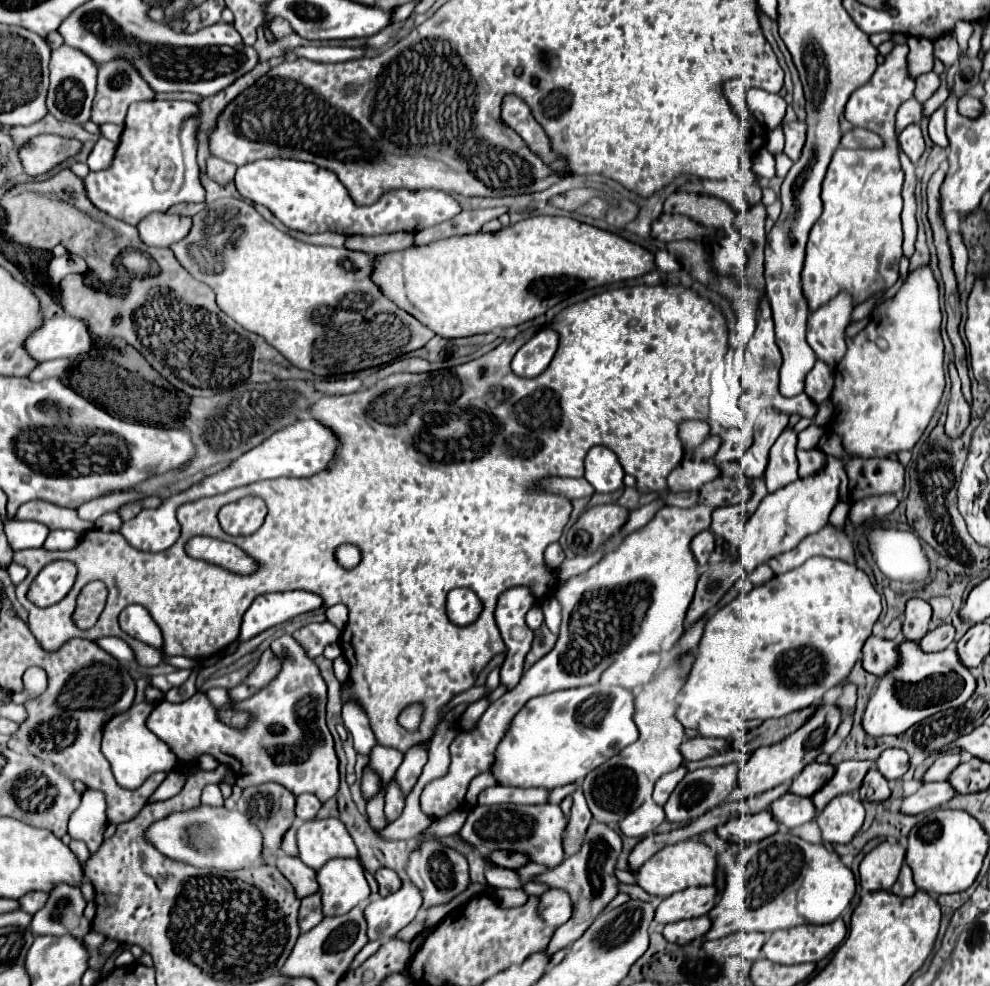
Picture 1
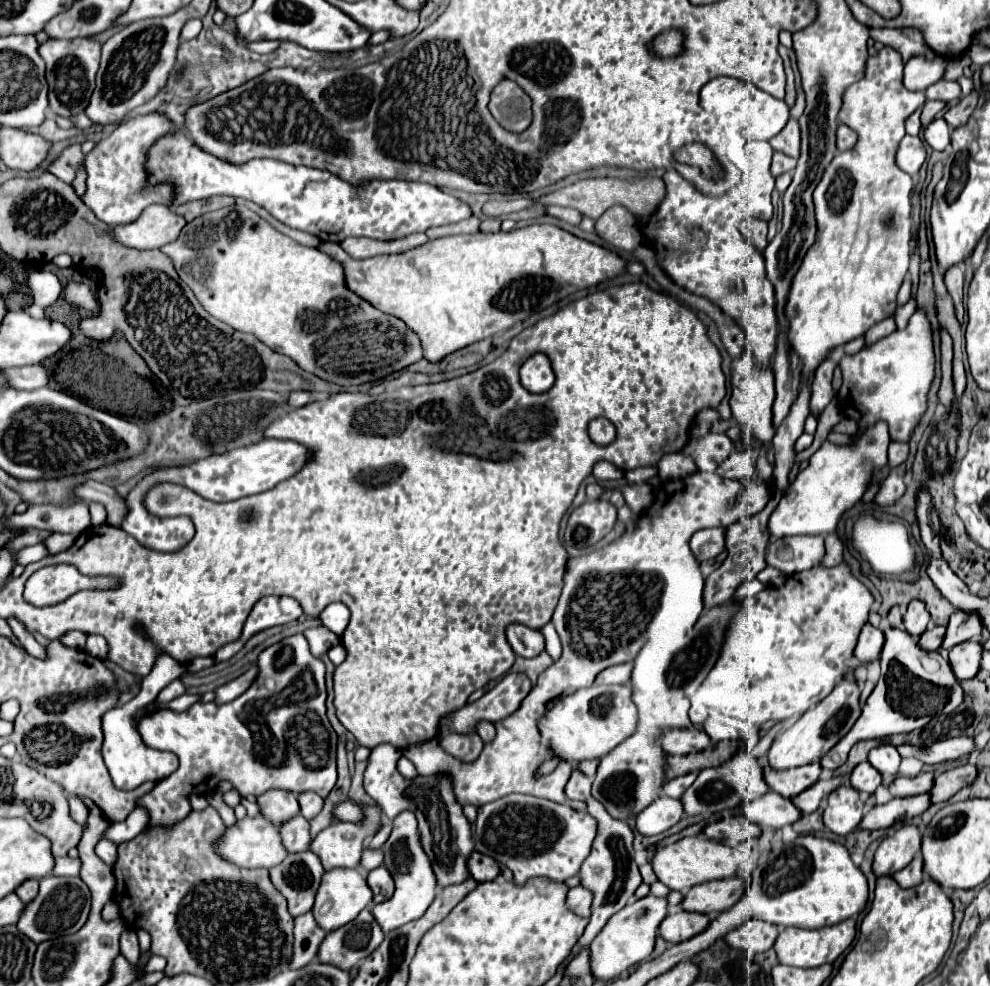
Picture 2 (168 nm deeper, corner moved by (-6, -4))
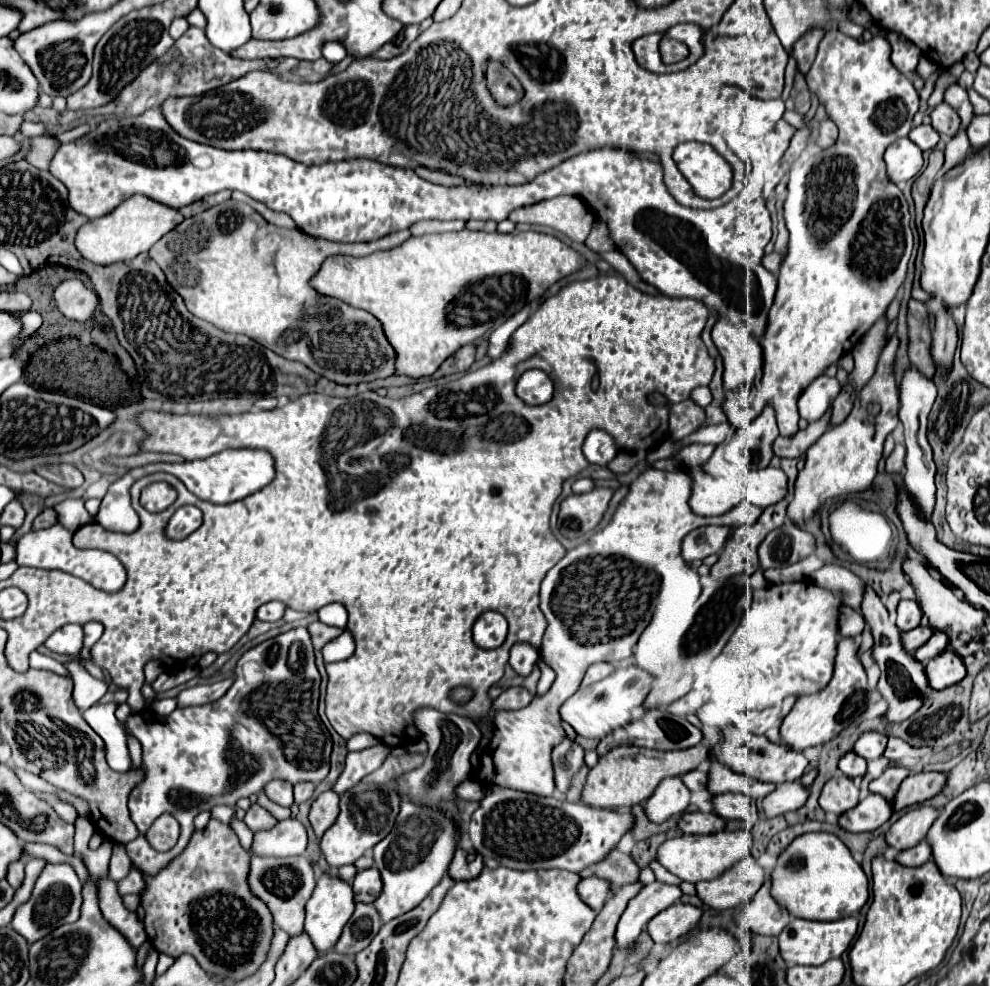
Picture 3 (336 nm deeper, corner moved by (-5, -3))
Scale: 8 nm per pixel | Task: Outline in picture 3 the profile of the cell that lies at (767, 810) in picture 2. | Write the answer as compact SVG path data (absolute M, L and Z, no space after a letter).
M727 793L727 795L713 797L711 803L715 807L715 813L723 819L741 819L753 825L761 817L757 801L745 795L739 795L739 793Z

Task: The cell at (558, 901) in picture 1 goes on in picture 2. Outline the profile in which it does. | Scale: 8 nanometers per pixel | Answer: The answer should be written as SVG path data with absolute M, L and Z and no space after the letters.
M576 886L576 888L570 888L568 892L568 908L572 912L576 912L578 916L584 916L588 918L590 916L590 904L592 904L592 892L588 892L588 888L584 886Z

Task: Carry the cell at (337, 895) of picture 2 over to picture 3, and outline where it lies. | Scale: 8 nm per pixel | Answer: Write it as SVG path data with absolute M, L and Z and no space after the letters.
M327 871L321 873L317 879L317 885L315 885L315 891L313 891L311 899L307 901L307 919L305 919L305 931L309 933L309 937L315 943L315 949L319 953L333 949L345 923L353 915L353 909L355 909L355 893L353 893L351 883L343 881L335 873L327 873Z

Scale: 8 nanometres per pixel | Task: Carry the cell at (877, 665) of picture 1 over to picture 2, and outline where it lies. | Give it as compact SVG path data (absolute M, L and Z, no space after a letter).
M864 624L864 628L860 630L860 636L858 636L858 644L854 648L854 656L860 660L860 662L874 662L878 660L880 656L880 648L884 644L884 634L882 630L874 628L872 624Z

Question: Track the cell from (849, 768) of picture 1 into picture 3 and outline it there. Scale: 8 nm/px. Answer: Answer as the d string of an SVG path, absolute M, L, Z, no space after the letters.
M783 783L765 799L759 799L759 809L765 817L777 817L801 809L807 803L807 797L809 789L803 783Z

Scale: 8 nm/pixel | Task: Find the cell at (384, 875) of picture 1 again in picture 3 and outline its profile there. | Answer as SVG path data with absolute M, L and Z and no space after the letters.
M375 867L359 871L353 881L353 891L355 891L355 901L359 903L373 903L383 889L381 875Z

